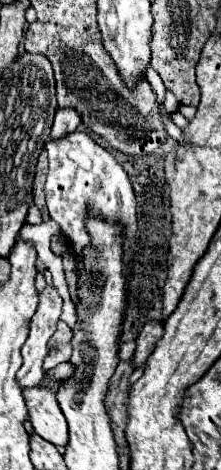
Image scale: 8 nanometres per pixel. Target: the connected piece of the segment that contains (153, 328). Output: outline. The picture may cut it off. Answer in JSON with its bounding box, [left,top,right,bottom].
[134,321,164,367]

